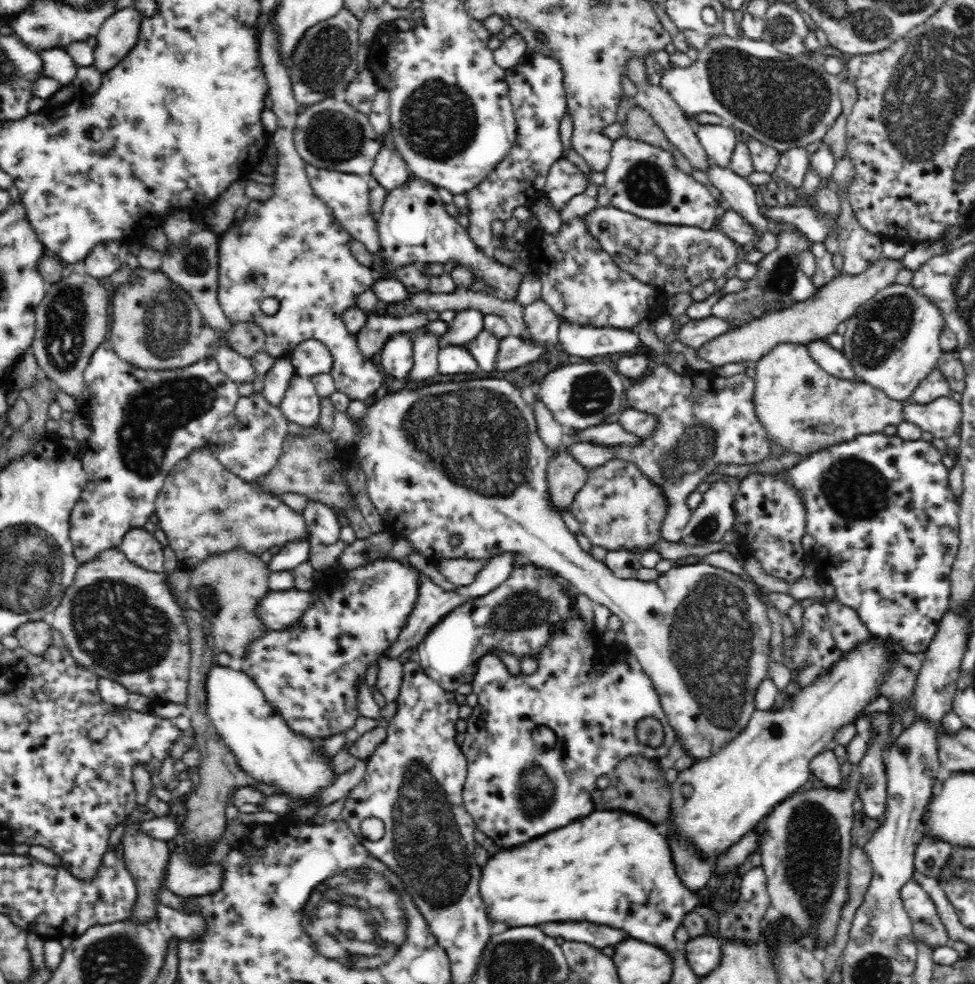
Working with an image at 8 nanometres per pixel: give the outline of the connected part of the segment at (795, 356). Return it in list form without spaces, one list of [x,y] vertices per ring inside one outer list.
[[[777,345],[756,363],[755,380],[756,417],[764,425],[769,442],[779,444],[783,454],[797,452],[808,457],[822,448],[854,440],[858,435],[883,432],[886,426],[897,426],[903,421],[904,404],[890,399],[870,384],[842,380],[828,374],[812,359],[806,345]]]

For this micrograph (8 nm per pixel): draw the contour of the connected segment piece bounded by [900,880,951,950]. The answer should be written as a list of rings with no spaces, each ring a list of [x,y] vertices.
[[[916,881],[908,882],[901,891],[902,904],[909,914],[915,940],[933,950],[951,941],[932,898]]]

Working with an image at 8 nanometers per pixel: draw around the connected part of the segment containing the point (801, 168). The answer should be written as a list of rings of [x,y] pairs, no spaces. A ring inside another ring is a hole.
[[[790,148],[781,152],[775,171],[782,183],[798,190],[800,186],[802,187],[808,164],[808,153],[805,148]]]

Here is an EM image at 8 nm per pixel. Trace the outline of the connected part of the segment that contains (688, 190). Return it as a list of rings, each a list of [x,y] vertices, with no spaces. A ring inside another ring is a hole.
[[[626,136],[614,140],[608,166],[603,170],[610,205],[660,224],[715,229],[721,207],[706,186],[680,171],[672,153]]]

